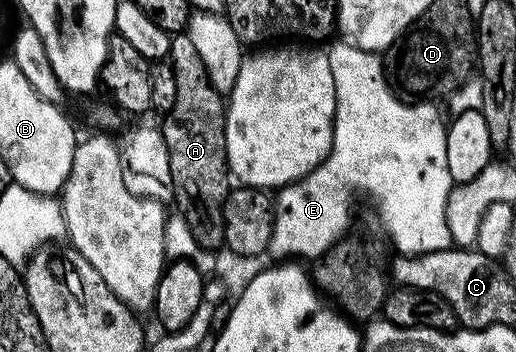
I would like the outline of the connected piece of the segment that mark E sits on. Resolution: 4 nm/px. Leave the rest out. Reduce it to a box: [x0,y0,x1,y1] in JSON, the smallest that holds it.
[269,41,455,261]

